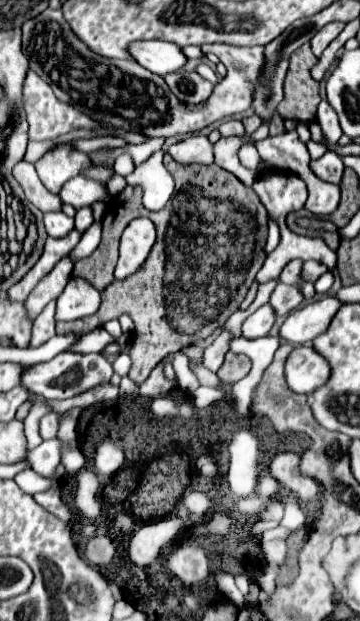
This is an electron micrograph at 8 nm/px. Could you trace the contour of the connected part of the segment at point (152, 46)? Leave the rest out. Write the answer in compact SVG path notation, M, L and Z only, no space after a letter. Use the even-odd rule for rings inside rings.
M135 40L127 52L137 64L159 76L177 72L187 60L177 44L165 40Z

